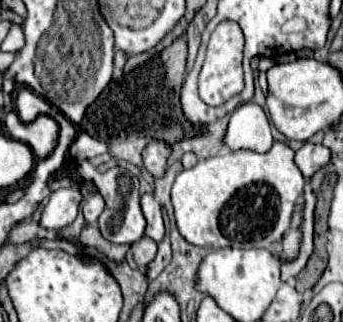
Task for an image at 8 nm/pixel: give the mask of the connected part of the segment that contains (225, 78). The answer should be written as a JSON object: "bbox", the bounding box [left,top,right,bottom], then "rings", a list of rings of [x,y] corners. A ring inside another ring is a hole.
{"bbox":[200,21,244,105],"rings":[[[222,21],[210,41],[206,51],[206,61],[200,71],[200,99],[208,105],[222,105],[230,97],[238,95],[244,89],[244,77],[242,77],[242,47],[244,47],[244,35],[242,29],[234,21]]]}

